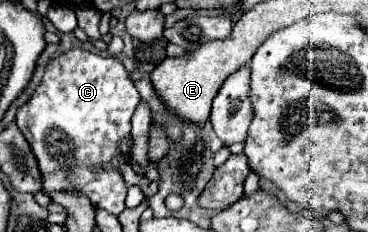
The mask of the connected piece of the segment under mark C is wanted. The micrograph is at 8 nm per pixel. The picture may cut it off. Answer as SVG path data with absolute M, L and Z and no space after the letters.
M73 48L61 54L59 58L51 60L31 100L17 110L17 126L27 138L41 170L43 194L59 190L79 192L87 196L95 208L103 208L119 216L125 210L127 196L127 184L119 170L121 164L127 164L127 156L123 156L121 142L131 136L131 118L139 102L141 96L135 84L129 80L125 68L115 56L101 56L81 48Z

